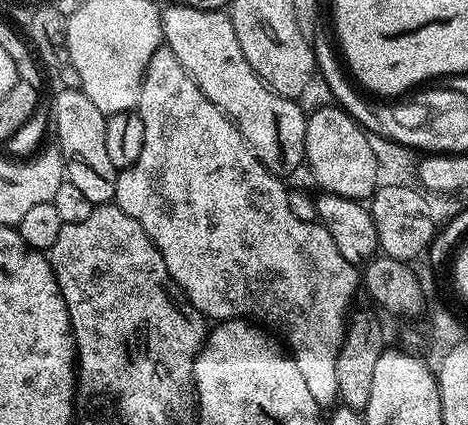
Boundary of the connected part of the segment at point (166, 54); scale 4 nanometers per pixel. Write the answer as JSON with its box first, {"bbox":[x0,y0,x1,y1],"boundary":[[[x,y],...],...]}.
{"bbox":[113,47,360,406],"boundary":[[[161,47],[152,55],[146,67],[146,73],[143,75],[142,90],[136,111],[144,123],[144,147],[140,147],[140,159],[136,159],[134,165],[129,165],[128,168],[119,172],[113,204],[118,205],[128,215],[132,215],[132,219],[136,219],[142,224],[144,231],[148,231],[148,239],[152,239],[160,255],[164,255],[164,263],[168,267],[170,278],[184,294],[186,300],[202,312],[203,317],[213,319],[215,322],[249,319],[273,331],[292,354],[296,367],[300,367],[300,375],[308,387],[308,392],[312,394],[312,399],[316,399],[316,403],[320,406],[333,406],[338,401],[336,355],[338,348],[342,346],[342,336],[346,333],[348,324],[348,308],[346,307],[354,292],[360,289],[359,270],[352,263],[348,263],[348,259],[344,259],[340,251],[336,251],[336,243],[332,243],[332,235],[328,235],[328,231],[321,223],[301,221],[296,219],[296,215],[292,215],[292,210],[288,208],[287,186],[282,186],[283,178],[266,170],[264,163],[260,163],[260,159],[254,154],[252,147],[244,139],[244,135],[240,135],[233,121],[222,112],[219,105],[208,100],[204,91],[200,91],[198,84],[193,81],[186,68],[176,59],[176,55],[170,49]]]}

